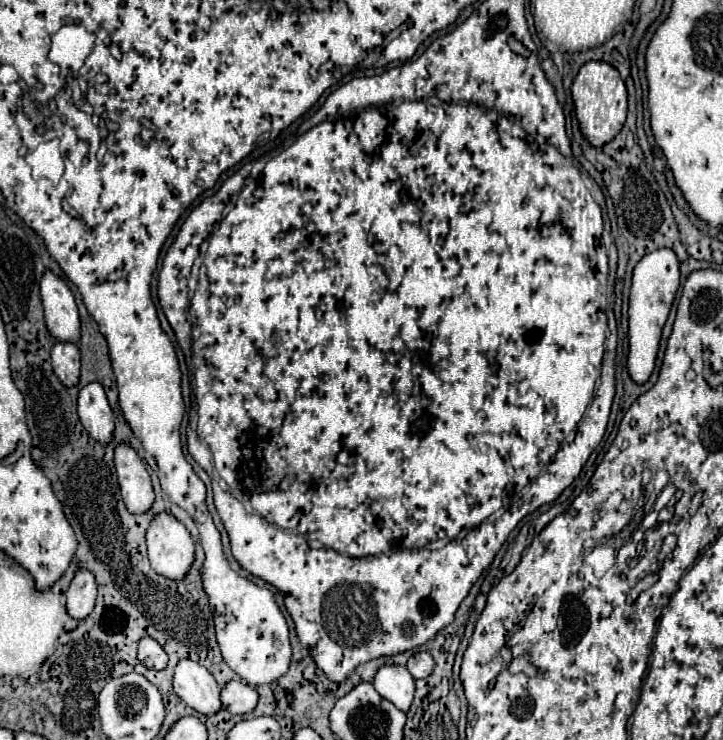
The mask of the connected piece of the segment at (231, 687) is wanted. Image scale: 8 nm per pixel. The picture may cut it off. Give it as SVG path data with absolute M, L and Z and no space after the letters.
M229 681L221 691L223 709L239 715L251 713L257 707L257 699L259 699L257 689L245 681Z

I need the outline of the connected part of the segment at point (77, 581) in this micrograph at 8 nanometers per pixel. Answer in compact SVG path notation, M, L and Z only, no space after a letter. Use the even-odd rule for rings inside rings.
M77 571L67 589L67 613L79 621L89 617L95 607L95 597L97 585L93 575L89 571Z

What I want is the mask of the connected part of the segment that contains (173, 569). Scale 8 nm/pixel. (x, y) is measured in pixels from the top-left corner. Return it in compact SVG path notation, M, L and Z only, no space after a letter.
M169 513L155 517L147 531L151 567L173 581L181 581L195 561L195 543L181 521Z

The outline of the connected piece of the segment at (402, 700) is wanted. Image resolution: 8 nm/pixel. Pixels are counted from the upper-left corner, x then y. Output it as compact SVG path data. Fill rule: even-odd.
M383 665L373 681L377 693L391 701L397 709L407 711L415 695L415 679L409 675L407 667Z

